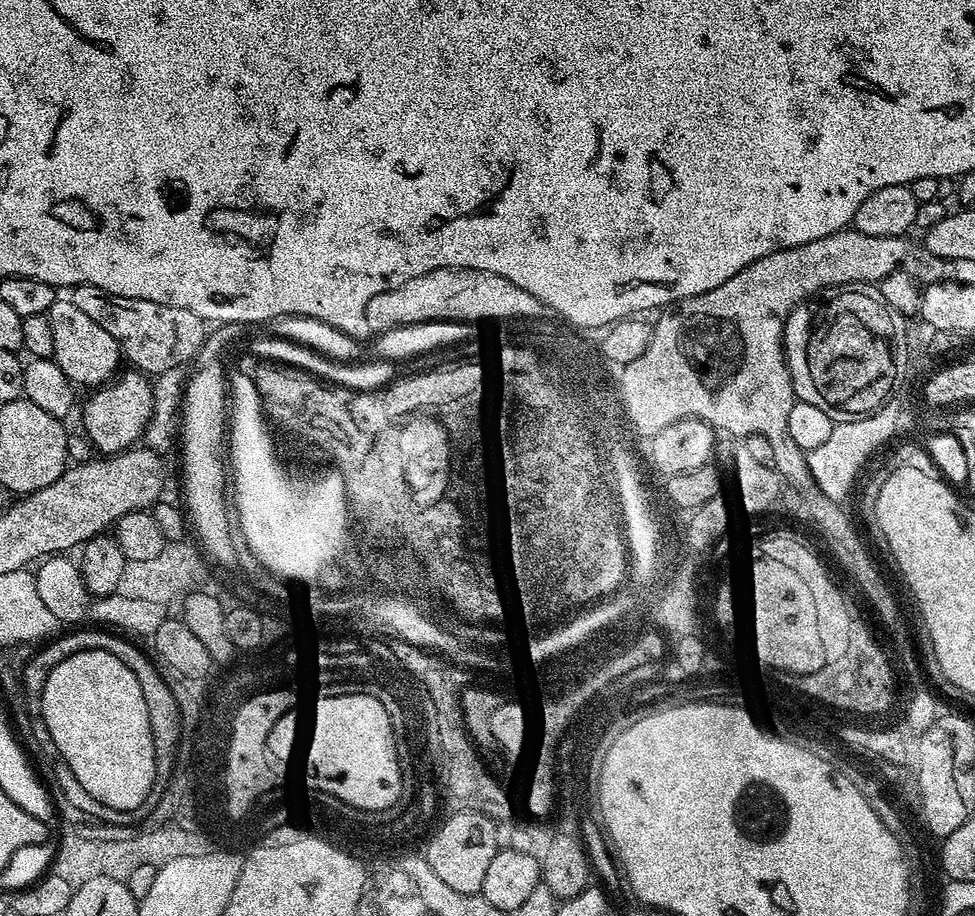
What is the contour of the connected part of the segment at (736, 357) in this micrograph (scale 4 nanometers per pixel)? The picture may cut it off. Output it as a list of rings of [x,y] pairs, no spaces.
[[[845,230],[843,232],[835,232],[834,234],[826,234],[826,238],[818,238],[814,242],[806,242],[802,246],[794,246],[793,248],[783,248],[774,254],[766,254],[766,258],[758,258],[758,262],[754,262],[750,266],[746,266],[742,270],[738,270],[738,274],[734,274],[734,278],[726,278],[726,282],[722,282],[722,286],[714,286],[714,290],[706,290],[706,294],[698,294],[691,296],[685,300],[679,301],[671,310],[664,310],[659,313],[660,316],[653,326],[652,332],[647,337],[642,354],[638,354],[638,358],[634,358],[634,362],[623,365],[620,376],[620,384],[618,380],[618,395],[624,410],[624,415],[631,427],[637,433],[649,432],[655,434],[666,430],[666,426],[677,424],[680,420],[694,420],[709,424],[717,433],[725,432],[728,436],[739,436],[745,438],[747,436],[761,436],[770,442],[770,447],[774,450],[774,469],[783,480],[783,483],[790,489],[792,488],[812,488],[812,473],[809,471],[809,457],[794,443],[790,438],[789,419],[790,410],[796,405],[796,391],[792,385],[788,364],[784,361],[784,327],[788,321],[788,316],[798,305],[803,304],[805,300],[821,293],[826,288],[840,288],[843,284],[870,284],[879,285],[882,278],[886,278],[890,273],[897,271],[901,267],[900,264],[908,256],[909,241],[903,236],[895,236],[894,238],[870,238],[870,234],[862,234],[855,230]]]

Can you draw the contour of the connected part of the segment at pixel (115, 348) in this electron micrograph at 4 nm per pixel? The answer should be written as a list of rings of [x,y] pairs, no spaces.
[[[58,298],[54,306],[50,306],[47,317],[54,330],[52,358],[58,366],[62,366],[62,372],[70,378],[73,385],[97,388],[115,377],[114,372],[122,364],[122,353],[114,338],[98,322],[92,321],[87,314],[82,314],[82,310],[78,310],[78,306],[66,298]]]

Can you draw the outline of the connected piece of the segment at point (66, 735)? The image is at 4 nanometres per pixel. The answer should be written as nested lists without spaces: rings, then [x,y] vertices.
[[[86,650],[58,662],[58,666],[54,666],[54,670],[50,670],[50,678],[46,678],[46,686],[42,690],[42,714],[40,717],[46,730],[49,731],[50,738],[54,740],[54,745],[57,746],[58,754],[64,760],[68,771],[72,773],[73,781],[76,784],[81,784],[86,790],[86,794],[96,798],[99,803],[113,807],[114,810],[130,811],[141,806],[143,800],[150,794],[152,783],[155,782],[155,770],[152,769],[152,751],[148,738],[148,721],[145,720],[144,701],[141,700],[136,677],[126,665],[118,658],[114,658],[113,654],[107,653],[106,650]]]

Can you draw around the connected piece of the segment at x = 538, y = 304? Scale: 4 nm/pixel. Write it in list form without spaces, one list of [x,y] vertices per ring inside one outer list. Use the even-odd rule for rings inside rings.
[[[464,263],[446,264],[429,273],[419,272],[408,276],[406,284],[394,284],[390,294],[374,296],[363,310],[368,318],[368,333],[375,337],[390,328],[405,328],[408,324],[427,324],[429,322],[477,322],[490,320],[497,322],[506,319],[539,321],[540,311],[545,311],[542,298],[526,294],[522,286],[514,286],[499,274],[490,270],[474,270]]]

